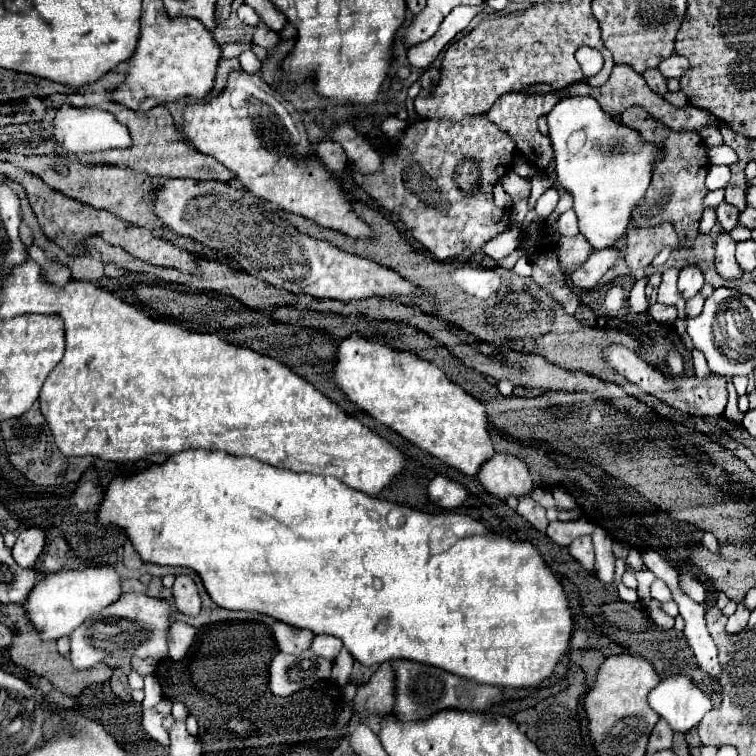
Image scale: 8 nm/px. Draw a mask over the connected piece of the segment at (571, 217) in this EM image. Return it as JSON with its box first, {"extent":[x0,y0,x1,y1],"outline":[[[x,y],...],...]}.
{"extent":[558,210,578,236],"outline":[[[572,210],[562,214],[562,218],[558,220],[558,230],[562,236],[576,236],[578,234],[578,222],[576,222],[576,214]]]}

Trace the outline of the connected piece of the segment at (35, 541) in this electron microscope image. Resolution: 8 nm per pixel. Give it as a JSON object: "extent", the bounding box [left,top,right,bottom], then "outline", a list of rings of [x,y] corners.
{"extent":[12,528,44,568],"outline":[[[28,528],[18,534],[18,540],[12,548],[12,556],[20,568],[34,568],[42,548],[44,548],[44,532],[40,528]]]}

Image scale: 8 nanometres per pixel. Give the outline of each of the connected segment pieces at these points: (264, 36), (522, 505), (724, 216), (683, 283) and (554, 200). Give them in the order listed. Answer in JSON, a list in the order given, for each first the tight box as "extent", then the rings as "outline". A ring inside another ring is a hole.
[{"extent":[254,24,280,50],"outline":[[[258,24],[256,34],[254,34],[254,44],[270,50],[270,48],[280,44],[280,34],[276,34],[274,30],[268,30],[264,24]]]},{"extent":[516,498,548,532],"outline":[[[522,498],[522,500],[518,502],[516,512],[518,512],[522,518],[526,518],[532,528],[536,528],[538,532],[546,532],[546,528],[548,528],[546,510],[544,510],[538,502],[534,502],[532,498]]]},{"extent":[716,202,740,232],"outline":[[[722,202],[716,208],[716,222],[720,224],[720,230],[722,232],[730,232],[738,224],[738,216],[740,216],[740,212],[736,212],[736,208],[732,208],[726,202]]]},{"extent":[678,264,704,300],"outline":[[[686,264],[686,266],[680,270],[680,276],[678,276],[680,294],[688,300],[688,298],[692,298],[694,294],[698,294],[702,286],[704,286],[704,274],[702,274],[700,266],[698,266],[698,264]]]},{"extent":[536,188,558,220],"outline":[[[550,188],[546,194],[542,194],[536,202],[536,212],[542,220],[546,220],[550,216],[550,212],[556,208],[558,204],[558,192],[554,188]]]}]

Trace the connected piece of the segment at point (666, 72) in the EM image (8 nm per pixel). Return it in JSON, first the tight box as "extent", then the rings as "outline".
{"extent":[658,54,688,78],"outline":[[[674,54],[668,60],[662,60],[658,64],[658,70],[662,72],[664,78],[680,78],[688,70],[688,60],[684,60],[684,56]]]}

